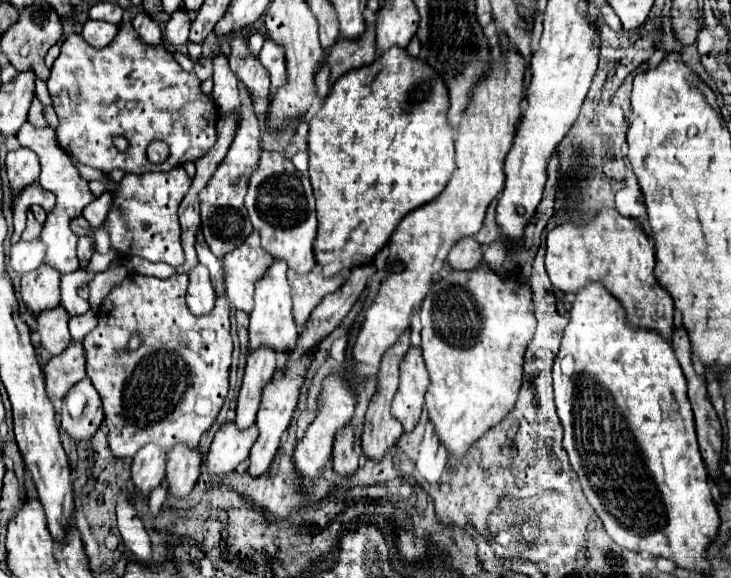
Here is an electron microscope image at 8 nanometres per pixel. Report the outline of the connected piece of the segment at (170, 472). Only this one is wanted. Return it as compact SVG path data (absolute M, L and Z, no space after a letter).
M175 445L167 453L167 489L177 497L189 495L195 481L199 479L199 467L199 449L185 449L185 445Z

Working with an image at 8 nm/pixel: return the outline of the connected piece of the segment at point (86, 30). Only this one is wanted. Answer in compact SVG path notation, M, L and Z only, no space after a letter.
M89 19L89 21L85 21L81 35L83 35L83 39L85 39L91 47L101 49L101 47L107 47L107 45L115 39L117 31L119 31L119 29L117 29L117 25L113 25L113 23Z

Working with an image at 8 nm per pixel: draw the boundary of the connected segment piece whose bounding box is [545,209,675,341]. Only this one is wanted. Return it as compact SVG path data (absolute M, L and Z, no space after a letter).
M603 209L587 225L561 225L547 235L547 273L551 283L563 293L579 293L589 283L601 283L625 309L631 327L645 327L663 333L667 341L673 335L673 299L655 281L655 247L643 227L619 215L615 209Z

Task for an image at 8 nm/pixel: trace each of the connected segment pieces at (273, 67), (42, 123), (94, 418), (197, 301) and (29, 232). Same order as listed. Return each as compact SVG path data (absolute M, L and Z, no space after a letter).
M267 39L259 53L259 59L271 73L271 89L285 85L285 53L281 53L281 45L273 45L273 41Z
M34 96L31 103L27 120L33 125L37 125L37 128L47 127L47 121L45 121L45 113L43 113L43 105L39 103L39 99Z
M85 377L68 391L63 405L61 429L73 439L91 439L103 421L103 405L97 389Z
M203 265L189 269L187 287L187 307L193 315L207 315L215 305L215 287L209 279L209 271Z
M27 211L27 227L25 227L25 231L23 231L21 239L31 241L31 239L39 237L39 233L41 233L41 223L33 217L33 213L31 213L31 211Z

